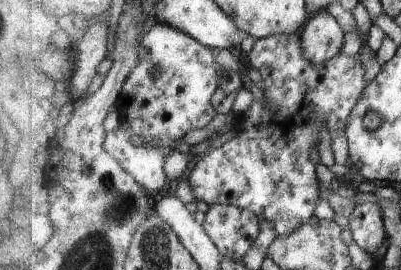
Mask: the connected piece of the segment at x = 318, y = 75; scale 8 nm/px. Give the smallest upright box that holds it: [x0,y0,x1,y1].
[188,33,369,237]

